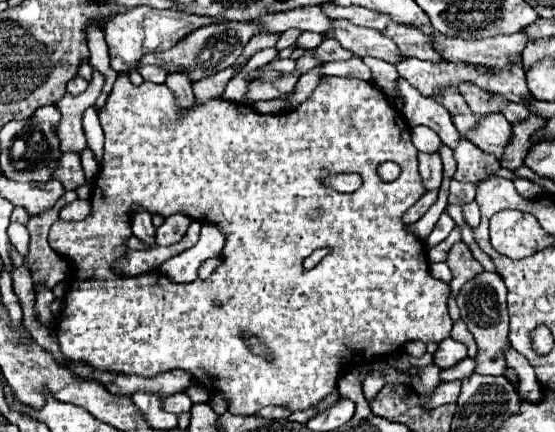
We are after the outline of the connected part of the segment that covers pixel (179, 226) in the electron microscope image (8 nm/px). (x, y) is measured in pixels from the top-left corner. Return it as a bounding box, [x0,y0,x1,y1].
[155,213,193,245]

